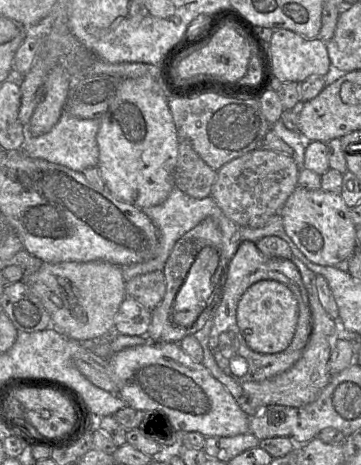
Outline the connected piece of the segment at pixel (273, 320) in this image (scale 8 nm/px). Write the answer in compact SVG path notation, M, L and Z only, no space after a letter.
M260 280L242 295L237 307L237 325L255 352L273 354L284 351L291 343L298 321L298 303L292 291L275 280Z

